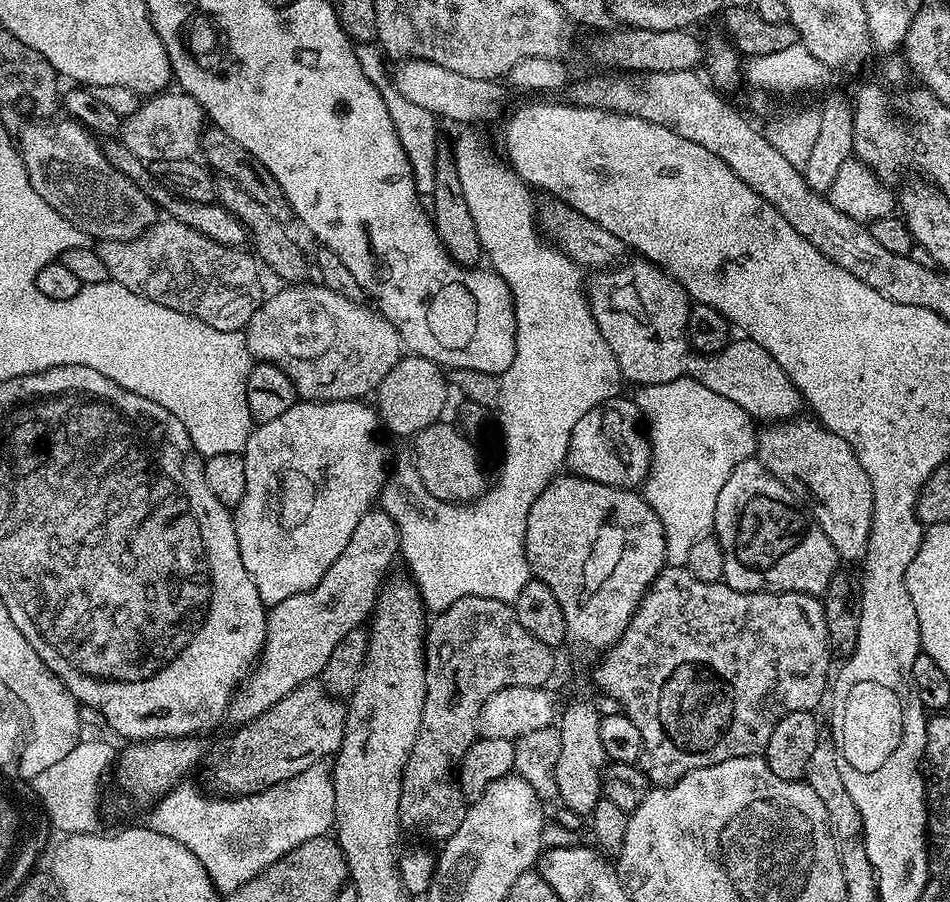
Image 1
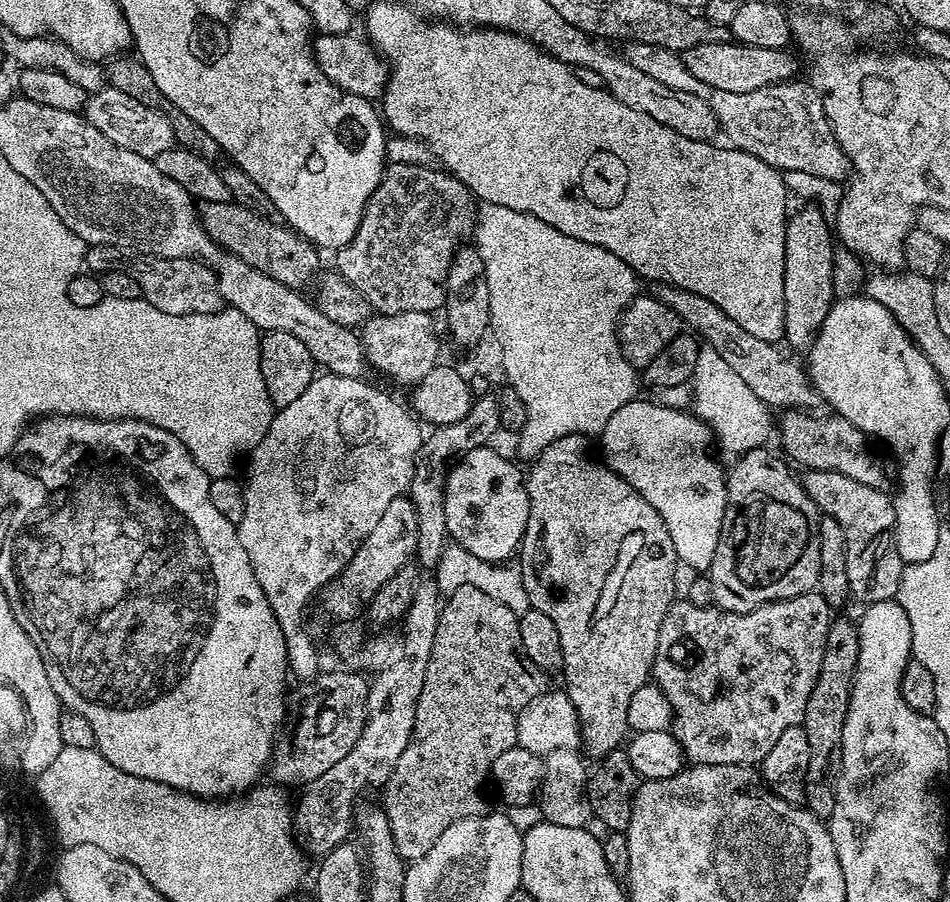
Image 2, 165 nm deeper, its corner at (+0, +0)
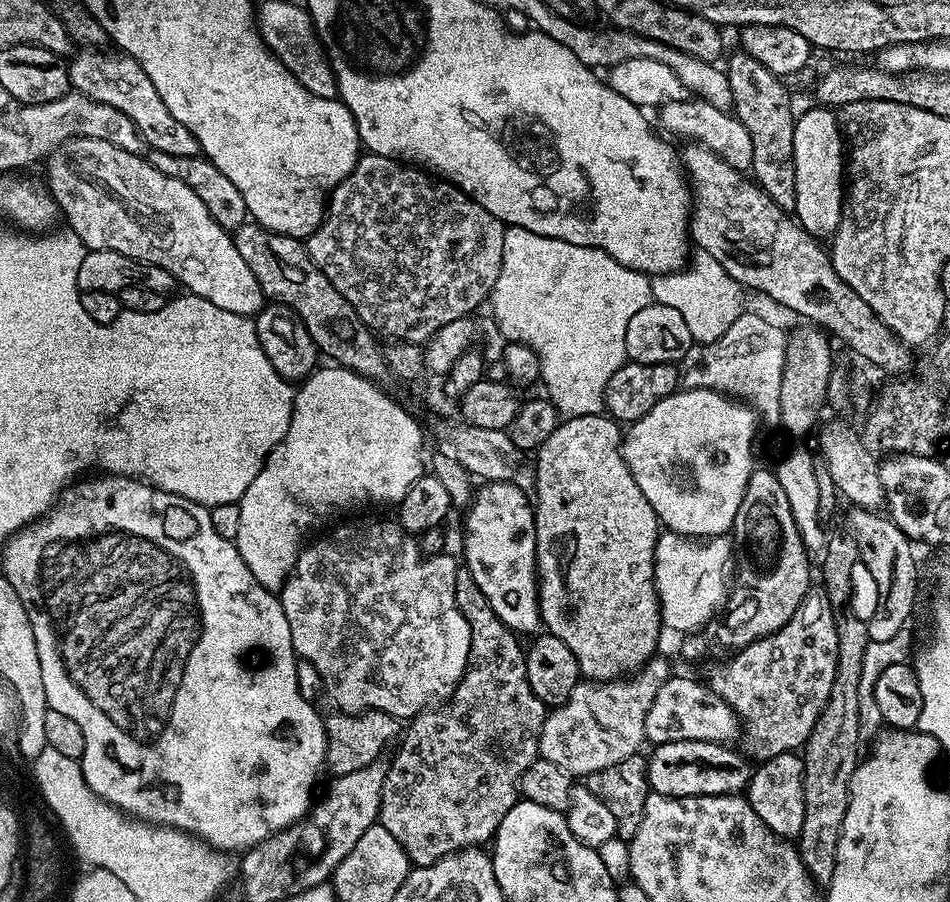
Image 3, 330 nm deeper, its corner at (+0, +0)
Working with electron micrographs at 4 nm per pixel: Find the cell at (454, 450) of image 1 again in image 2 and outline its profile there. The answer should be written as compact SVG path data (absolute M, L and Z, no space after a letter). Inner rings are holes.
M485 446L483 448L475 448L469 452L465 452L459 460L453 463L452 467L448 469L448 477L446 478L446 490L444 491L444 505L446 506L446 530L449 537L459 547L470 550L470 554L474 554L474 558L482 558L486 562L491 564L503 564L511 561L513 557L517 555L520 543L524 537L524 531L526 530L526 522L530 518L530 498L528 497L528 486L526 483L525 473L519 472L516 469L516 464L512 460L507 460L500 452L495 452L495 447Z

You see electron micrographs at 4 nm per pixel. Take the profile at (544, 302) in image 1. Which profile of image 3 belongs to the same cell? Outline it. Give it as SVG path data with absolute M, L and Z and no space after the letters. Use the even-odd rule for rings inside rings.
M505 227L502 270L490 297L492 316L505 341L525 344L538 354L540 380L548 391L545 392L547 399L560 411L561 417L599 416L604 412L606 382L628 360L626 326L630 326L630 318L642 306L651 303L651 279L645 273L622 266L610 254L590 246L574 246L558 238L546 238L534 234L534 230Z

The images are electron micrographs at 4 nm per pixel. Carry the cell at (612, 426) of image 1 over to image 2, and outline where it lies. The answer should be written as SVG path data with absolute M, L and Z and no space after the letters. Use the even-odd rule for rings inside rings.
M637 398L626 402L622 410L614 410L610 414L610 422L601 430L598 437L600 448L604 451L603 463L608 465L614 474L618 474L666 522L666 530L670 530L670 538L674 542L676 559L681 565L693 568L693 573L704 574L712 567L714 550L718 550L718 538L722 534L722 522L728 505L728 482L725 469L720 469L721 461L708 453L708 447L713 447L714 437L708 427L691 411L682 409L663 409L654 406L647 398Z

